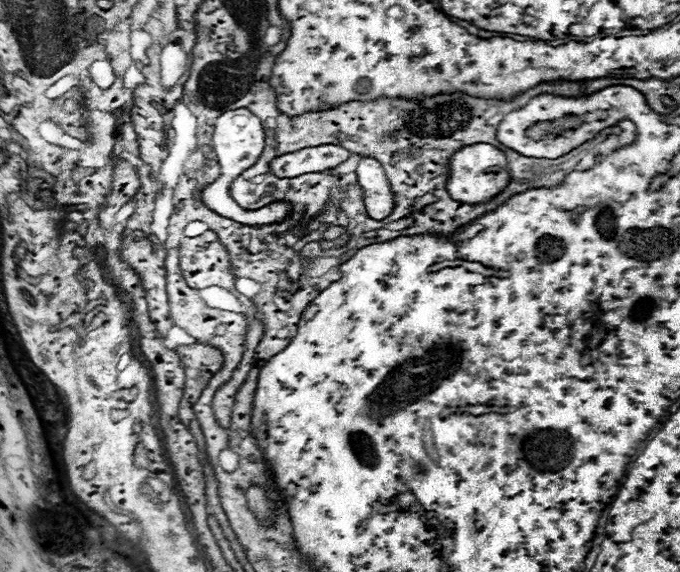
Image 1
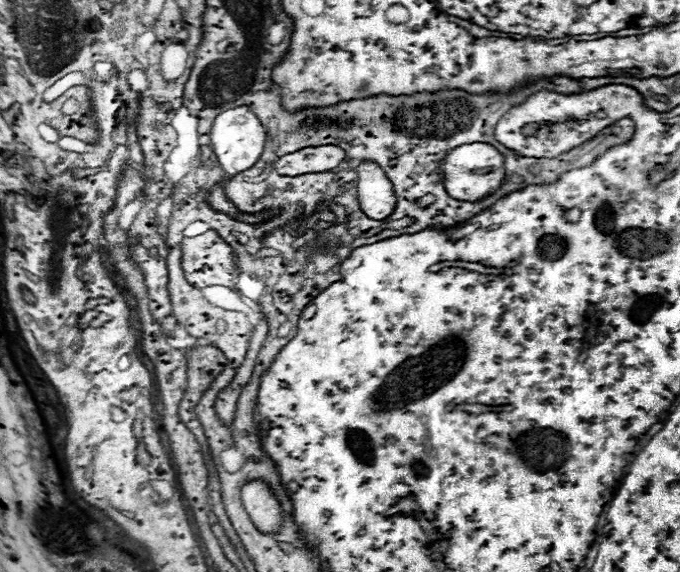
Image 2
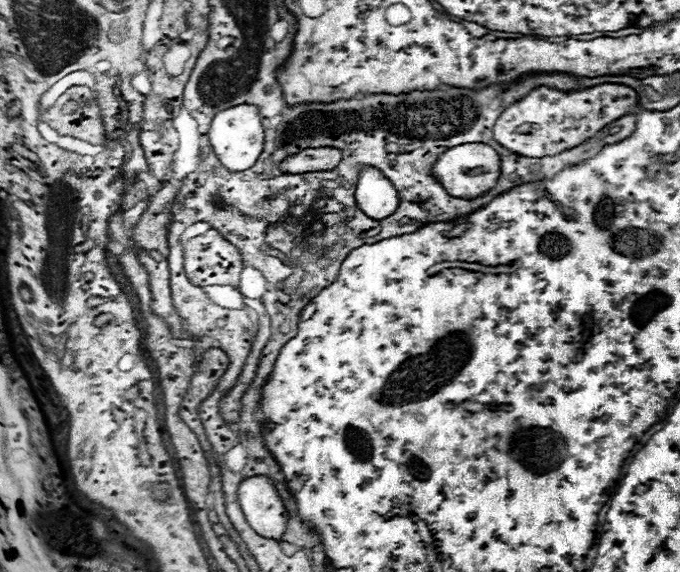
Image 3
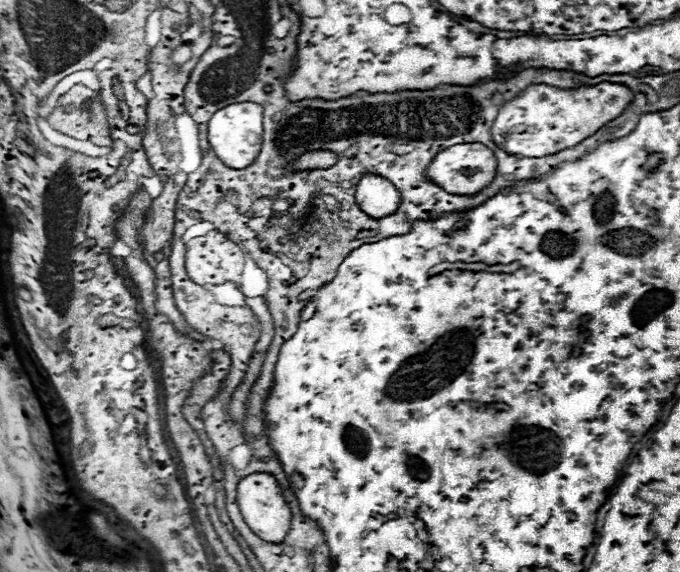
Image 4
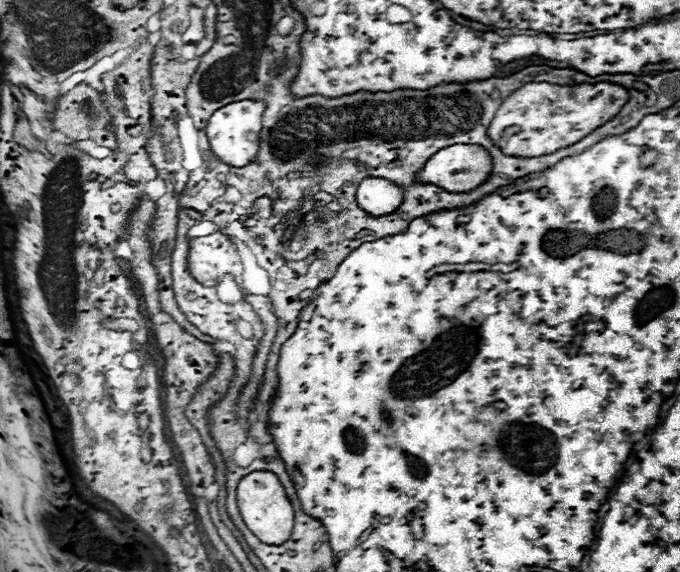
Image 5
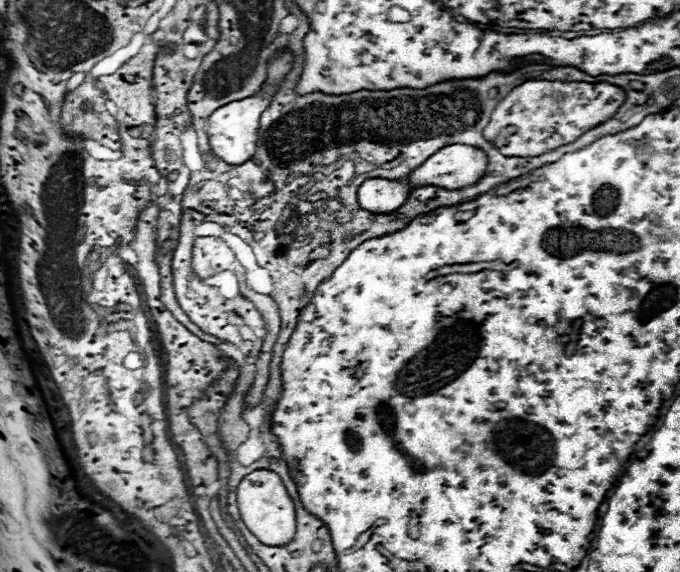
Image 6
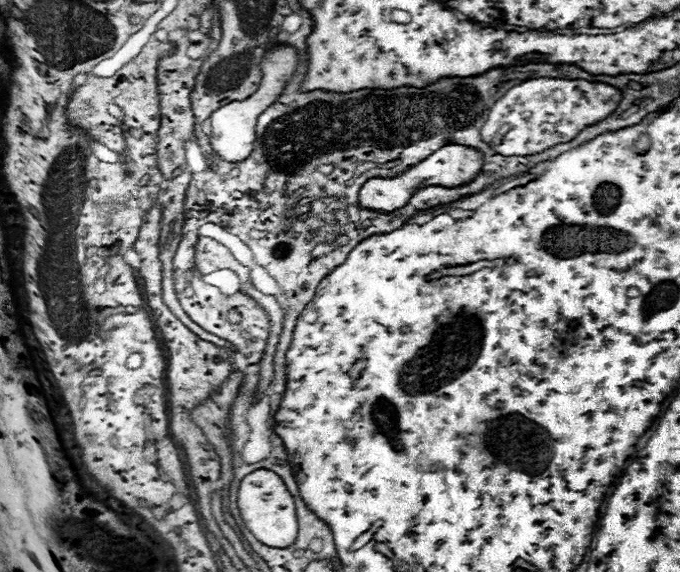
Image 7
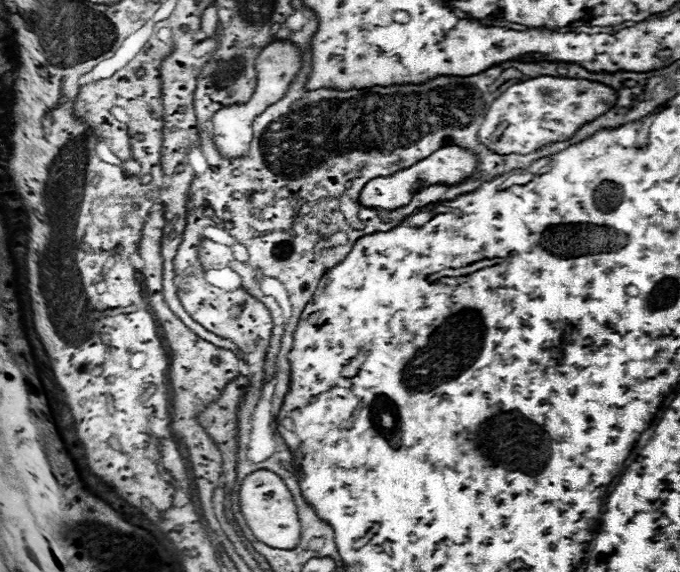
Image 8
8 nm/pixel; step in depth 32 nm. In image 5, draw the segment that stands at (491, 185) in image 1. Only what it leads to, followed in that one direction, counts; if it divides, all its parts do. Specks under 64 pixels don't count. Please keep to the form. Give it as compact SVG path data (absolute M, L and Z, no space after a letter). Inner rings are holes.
M454 144L438 150L416 178L424 184L436 184L448 192L466 192L490 176L490 154L478 144Z

